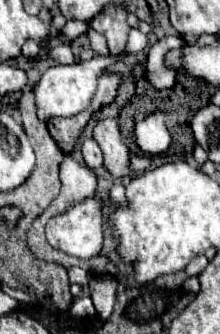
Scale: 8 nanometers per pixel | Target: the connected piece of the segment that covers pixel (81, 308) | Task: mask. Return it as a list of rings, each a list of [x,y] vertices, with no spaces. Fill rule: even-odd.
[[[81,297],[74,300],[70,309],[70,315],[73,317],[93,317],[95,309],[91,303],[91,297]]]

